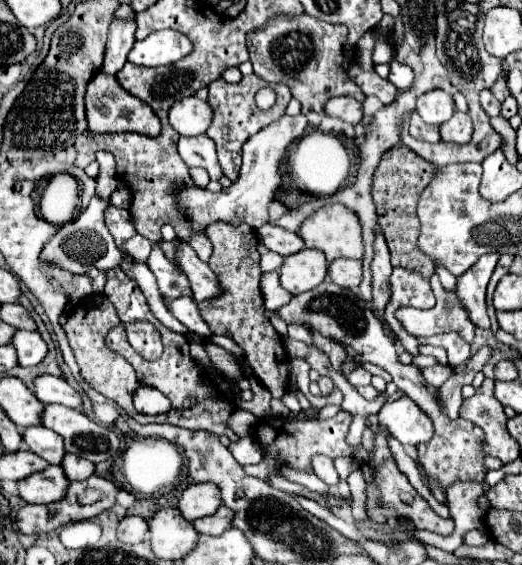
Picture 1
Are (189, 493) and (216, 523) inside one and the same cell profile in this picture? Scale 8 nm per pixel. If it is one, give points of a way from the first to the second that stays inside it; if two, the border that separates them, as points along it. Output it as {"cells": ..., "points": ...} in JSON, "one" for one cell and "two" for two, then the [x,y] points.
{"cells":"two","points":[[193,523],[195,520],[198,520],[199,518],[204,518],[205,516],[210,516],[211,514],[214,514],[219,509],[219,506],[222,505]]}

